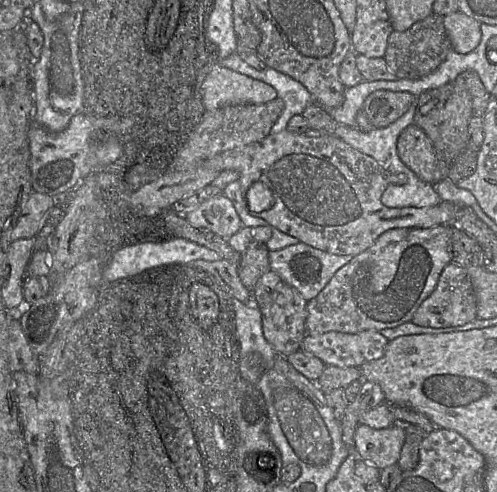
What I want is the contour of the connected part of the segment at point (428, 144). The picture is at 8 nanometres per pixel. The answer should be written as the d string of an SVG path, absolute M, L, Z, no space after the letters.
M415 123L407 126L397 138L400 160L422 181L435 184L436 155L431 140Z

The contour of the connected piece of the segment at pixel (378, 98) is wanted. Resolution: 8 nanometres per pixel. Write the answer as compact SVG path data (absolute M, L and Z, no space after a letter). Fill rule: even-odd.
M377 90L372 92L365 99L362 111L375 129L383 128L400 116L402 116L413 103L415 96L409 92L394 92L390 90Z

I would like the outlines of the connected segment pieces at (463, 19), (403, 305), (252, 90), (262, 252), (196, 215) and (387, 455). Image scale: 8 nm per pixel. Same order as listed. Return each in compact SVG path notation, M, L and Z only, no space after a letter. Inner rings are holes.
M461 11L443 16L443 23L452 49L466 54L474 50L481 41L481 23Z
M442 224L429 228L393 228L382 233L370 247L338 269L316 297L307 301L307 333L337 331L355 334L410 322L422 302L435 289L443 268L452 260L450 229L451 225Z
M220 65L205 78L202 96L206 110L227 104L263 104L278 97L270 84Z
M253 239L246 250L241 253L238 263L239 277L250 293L260 277L271 269L270 250L265 243Z
M223 193L207 199L195 208L187 208L185 218L194 227L204 228L225 239L242 227L233 203Z
M360 424L354 435L355 452L357 457L381 470L398 463L405 437L406 430L394 425L374 429Z

